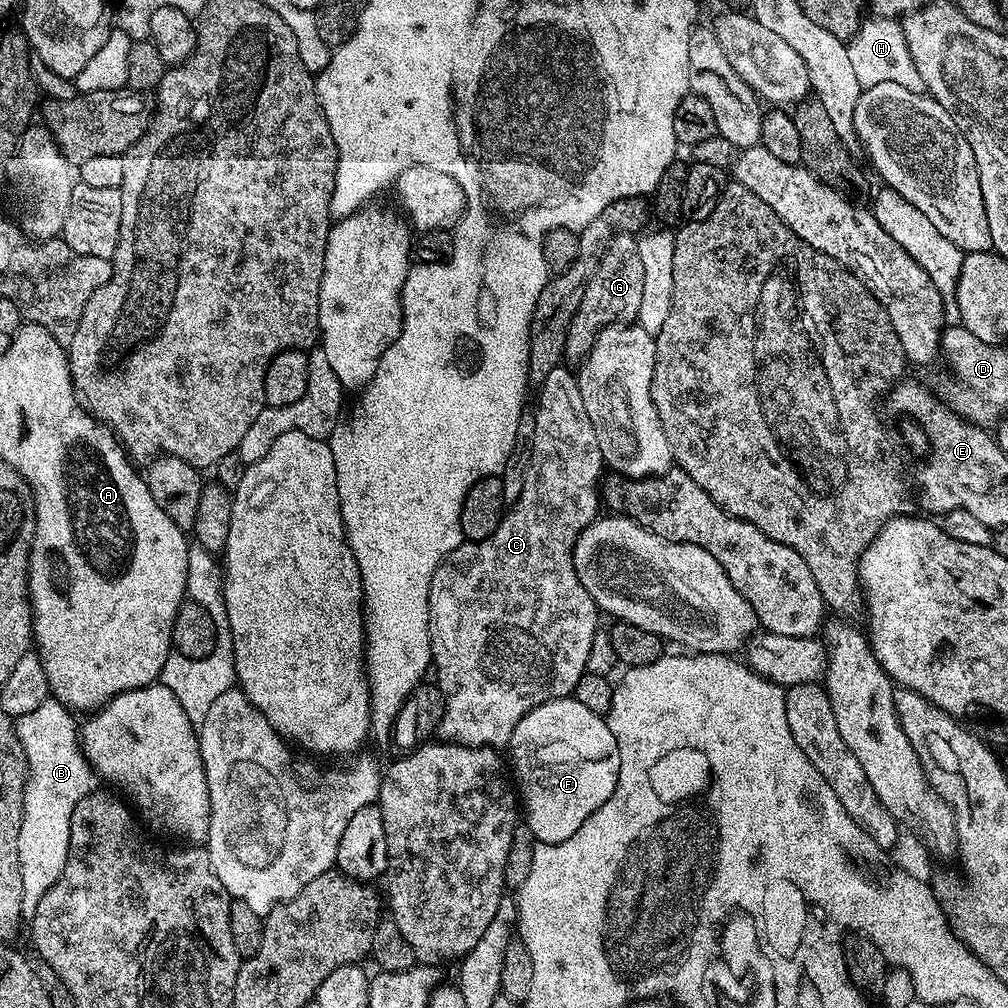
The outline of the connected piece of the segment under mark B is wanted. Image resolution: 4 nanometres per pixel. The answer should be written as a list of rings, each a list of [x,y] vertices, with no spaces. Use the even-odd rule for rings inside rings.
[[[43,702],[30,714],[15,717],[16,733],[22,742],[22,750],[28,759],[28,779],[24,781],[24,817],[18,834],[18,862],[22,870],[22,913],[31,914],[38,906],[42,894],[60,880],[66,866],[70,846],[70,814],[83,796],[97,787],[98,777],[84,756],[80,746],[78,724],[68,720],[69,709],[59,702]]]

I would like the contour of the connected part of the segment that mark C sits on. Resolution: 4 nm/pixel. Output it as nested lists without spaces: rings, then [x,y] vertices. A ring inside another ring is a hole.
[[[561,366],[550,370],[550,374],[546,374],[546,378],[538,386],[540,397],[536,400],[536,408],[534,407],[536,418],[534,442],[526,470],[526,486],[522,490],[522,494],[516,499],[515,504],[505,511],[504,520],[498,526],[498,530],[494,530],[494,534],[490,534],[490,538],[460,543],[440,561],[440,565],[436,567],[432,575],[430,594],[428,595],[428,621],[430,622],[434,676],[436,672],[437,685],[435,684],[435,687],[438,689],[439,699],[442,701],[442,711],[438,716],[439,739],[449,744],[503,749],[514,734],[514,726],[518,726],[518,722],[527,712],[551,700],[563,700],[571,697],[578,686],[578,678],[582,678],[584,673],[588,671],[590,646],[594,642],[594,634],[601,627],[602,613],[597,608],[594,598],[590,598],[590,594],[586,594],[586,586],[582,586],[582,582],[578,580],[578,574],[574,570],[574,562],[572,561],[572,547],[576,545],[580,531],[594,523],[601,515],[602,492],[600,487],[602,473],[605,471],[606,465],[600,453],[598,438],[594,438],[594,426],[590,426],[590,414],[586,414],[586,406],[582,402],[582,394],[576,376],[573,369],[571,372],[567,367]]]

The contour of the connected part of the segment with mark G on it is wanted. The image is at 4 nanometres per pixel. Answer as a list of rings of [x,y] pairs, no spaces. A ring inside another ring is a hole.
[[[635,235],[616,236],[604,249],[604,257],[600,259],[598,270],[588,280],[586,294],[582,294],[582,306],[578,306],[578,314],[574,314],[574,322],[570,322],[570,330],[566,334],[564,360],[579,362],[587,356],[594,346],[598,334],[612,324],[625,325],[636,320],[638,306],[642,306],[642,257],[638,254],[639,239]]]

